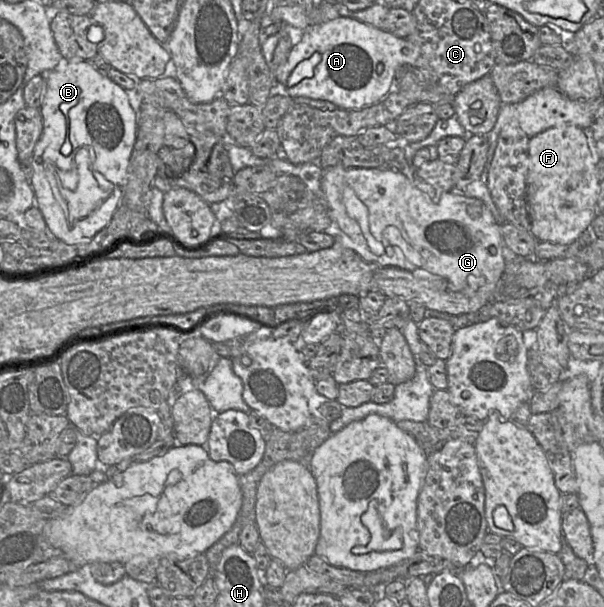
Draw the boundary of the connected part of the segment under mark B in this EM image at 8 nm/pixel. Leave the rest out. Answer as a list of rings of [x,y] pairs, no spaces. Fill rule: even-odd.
[[[62,59],[55,69],[42,75],[47,78],[40,106],[43,128],[34,147],[30,179],[35,205],[57,239],[71,245],[87,243],[110,222],[121,204],[130,156],[137,138],[138,114],[129,102],[128,91],[100,73],[89,60]],[[67,128],[72,150],[69,155],[63,155],[61,147]]]

